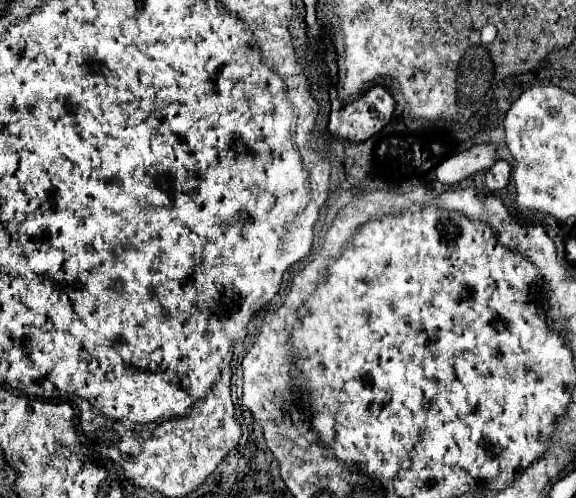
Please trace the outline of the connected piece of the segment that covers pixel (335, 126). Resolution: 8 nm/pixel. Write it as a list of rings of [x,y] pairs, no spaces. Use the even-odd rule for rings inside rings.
[[[375,85],[359,99],[334,109],[337,111],[329,115],[329,131],[341,139],[365,141],[391,121],[395,101],[385,87]]]

